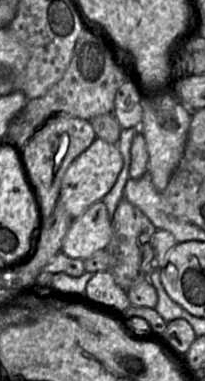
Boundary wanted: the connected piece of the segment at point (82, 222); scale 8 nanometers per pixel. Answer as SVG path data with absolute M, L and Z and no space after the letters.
M102 200L95 202L79 217L73 219L62 244L62 252L70 258L86 260L105 250L112 236L112 220Z

